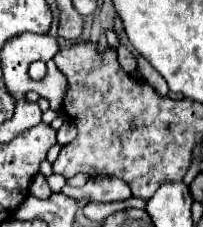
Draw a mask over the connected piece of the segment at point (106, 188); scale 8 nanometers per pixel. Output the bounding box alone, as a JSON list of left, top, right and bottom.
[60,178,132,202]

